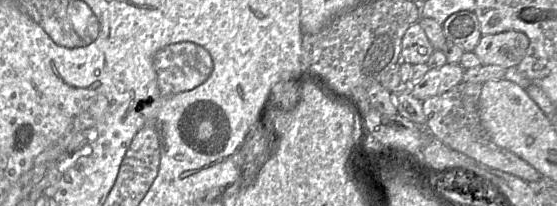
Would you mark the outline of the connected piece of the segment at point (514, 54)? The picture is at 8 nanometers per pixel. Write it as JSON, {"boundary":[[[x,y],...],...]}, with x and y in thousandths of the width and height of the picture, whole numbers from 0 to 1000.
{"boundary":[[[908,150],[887,170],[865,170],[851,262],[864,316],[928,325],[950,223],[948,180],[932,150]]]}

